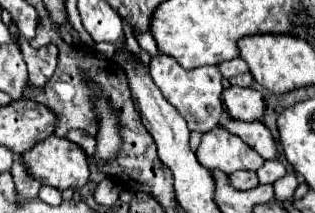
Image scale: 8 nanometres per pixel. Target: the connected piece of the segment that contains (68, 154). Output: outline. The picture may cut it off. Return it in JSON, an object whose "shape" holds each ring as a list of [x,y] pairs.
{"shape":[[[51,135],[21,157],[35,179],[59,191],[81,189],[89,181],[89,159],[69,139]]]}

